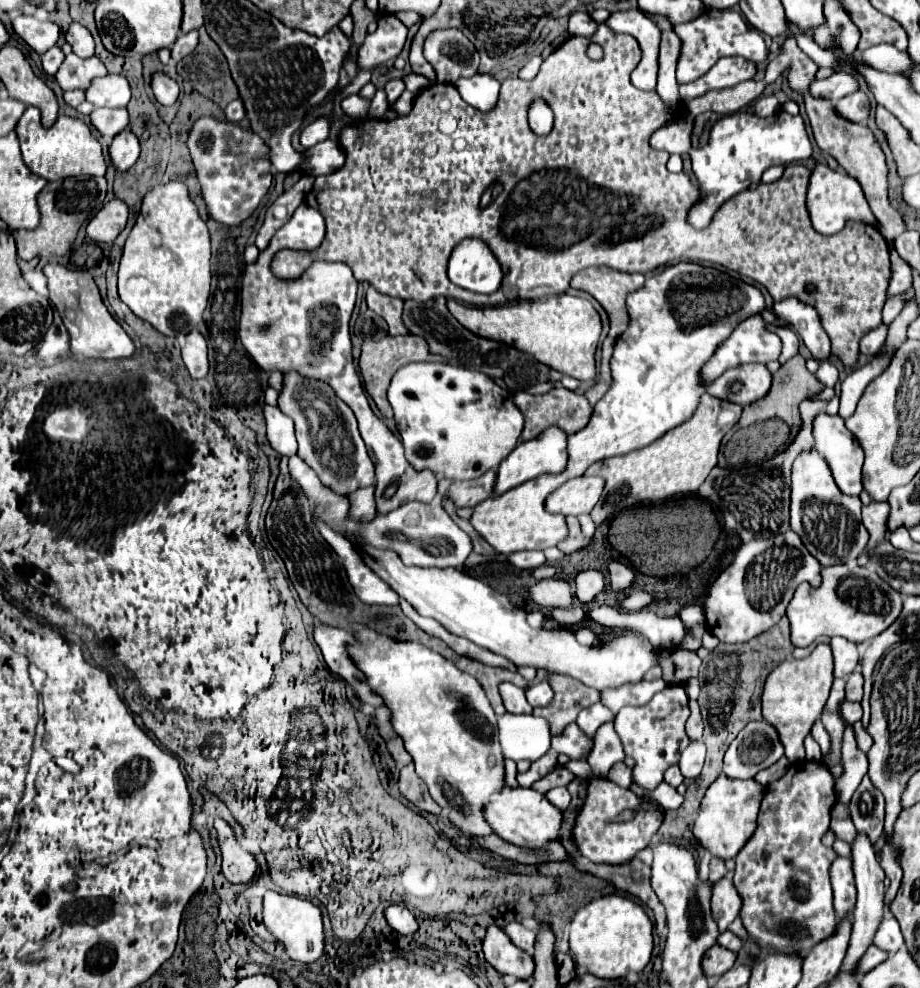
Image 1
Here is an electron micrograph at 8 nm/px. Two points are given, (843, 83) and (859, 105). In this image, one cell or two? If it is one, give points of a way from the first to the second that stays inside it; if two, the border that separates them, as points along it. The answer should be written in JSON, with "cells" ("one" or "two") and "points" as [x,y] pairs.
{"cells":"two","points":[[834,103],[837,100],[841,100],[841,98],[848,96],[849,94],[855,93],[856,91],[860,91]]}

